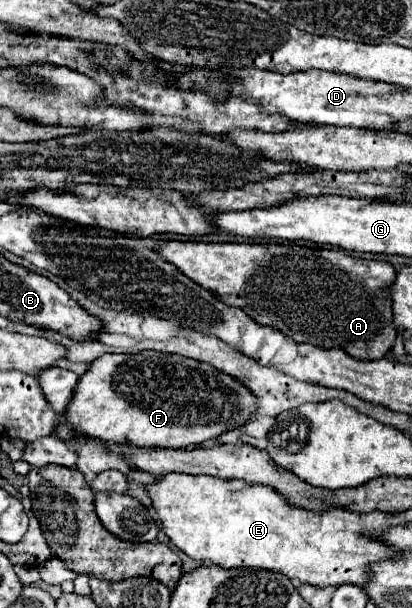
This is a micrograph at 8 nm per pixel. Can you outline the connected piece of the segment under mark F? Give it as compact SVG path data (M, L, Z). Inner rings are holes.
M159 351L103 355L81 375L65 421L57 425L55 435L65 443L79 435L99 439L107 445L127 441L143 449L195 447L217 439L229 429L241 427L251 417L255 405L257 399L245 385L189 357Z

